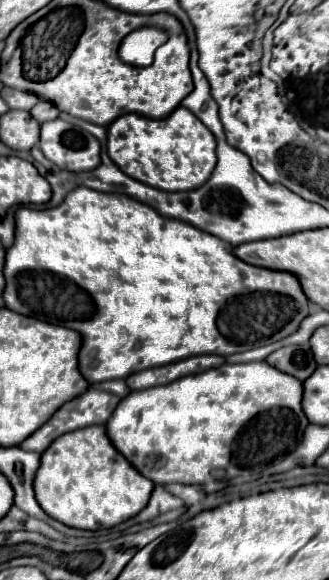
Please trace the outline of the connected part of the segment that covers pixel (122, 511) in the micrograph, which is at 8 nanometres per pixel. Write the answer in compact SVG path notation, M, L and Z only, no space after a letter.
M85 427L61 435L41 455L41 467L35 475L35 497L43 511L53 519L77 529L109 529L123 523L149 503L155 483L143 477L115 449L105 427Z

